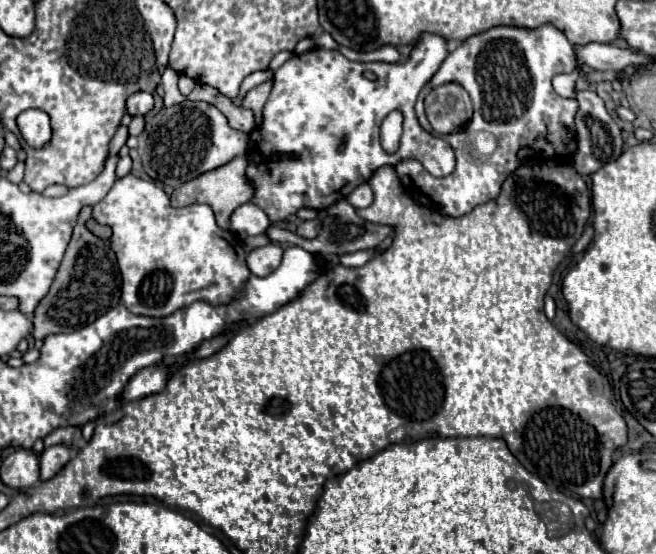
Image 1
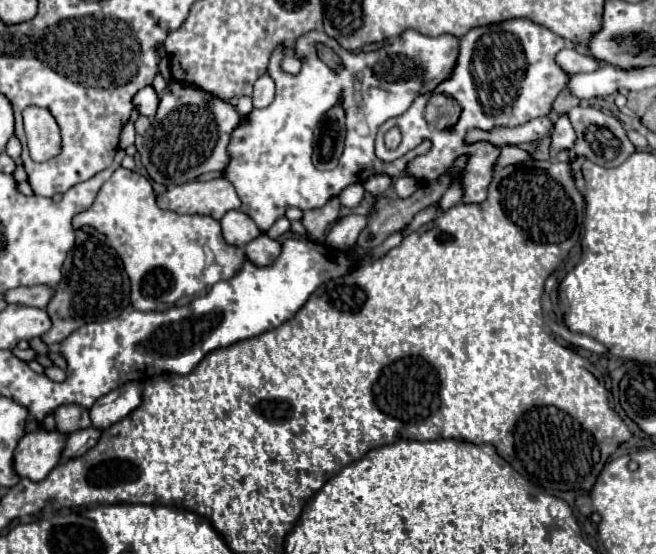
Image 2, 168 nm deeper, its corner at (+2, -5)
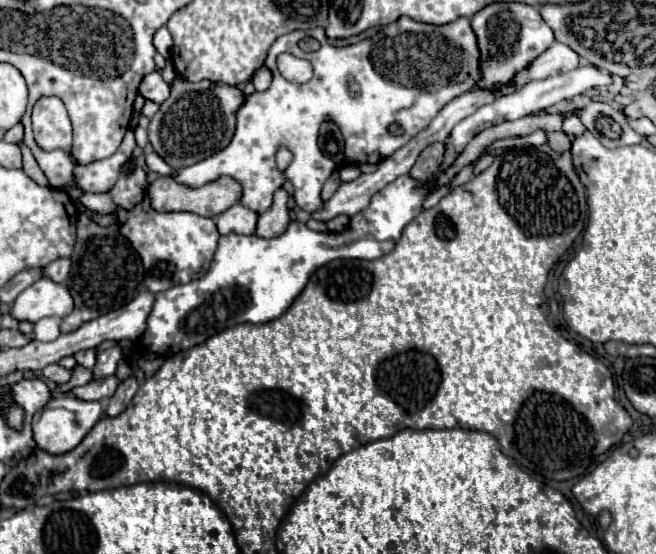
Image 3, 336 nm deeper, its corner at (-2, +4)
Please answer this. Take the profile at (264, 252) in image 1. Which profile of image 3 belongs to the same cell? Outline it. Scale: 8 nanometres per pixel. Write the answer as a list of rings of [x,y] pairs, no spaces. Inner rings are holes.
[[[279,188],[279,190],[275,192],[273,206],[269,208],[269,212],[265,212],[265,214],[259,216],[257,230],[255,230],[257,236],[267,238],[269,232],[285,232],[285,228],[289,226],[287,200],[289,200],[289,194],[287,194],[283,188]]]

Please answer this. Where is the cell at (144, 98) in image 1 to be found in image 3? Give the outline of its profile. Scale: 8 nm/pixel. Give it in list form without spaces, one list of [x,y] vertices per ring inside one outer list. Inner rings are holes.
[[[151,72],[139,86],[139,94],[155,104],[163,104],[169,98],[169,84],[163,80],[161,72]]]

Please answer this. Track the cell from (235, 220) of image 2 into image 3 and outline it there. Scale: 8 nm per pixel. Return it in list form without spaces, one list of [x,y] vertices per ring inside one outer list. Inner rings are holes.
[[[235,204],[217,216],[219,234],[237,232],[237,234],[249,236],[255,232],[255,224],[257,224],[257,214],[249,208],[245,208],[243,204]]]

